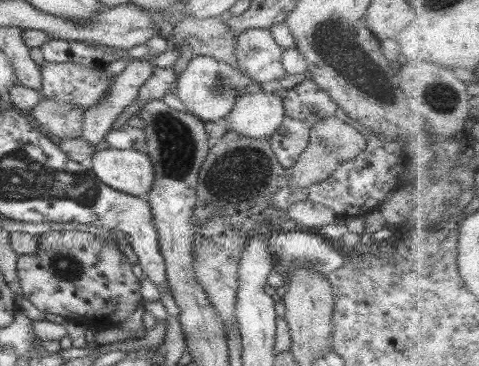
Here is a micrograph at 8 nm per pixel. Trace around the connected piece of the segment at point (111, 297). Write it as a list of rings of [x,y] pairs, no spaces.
[[[49,230],[38,236],[36,252],[18,256],[17,277],[23,295],[41,311],[61,315],[67,321],[80,317],[103,317],[123,309],[129,317],[142,301],[140,279],[132,271],[133,265],[117,247],[105,246],[99,255],[79,247],[75,235],[79,230]]]

